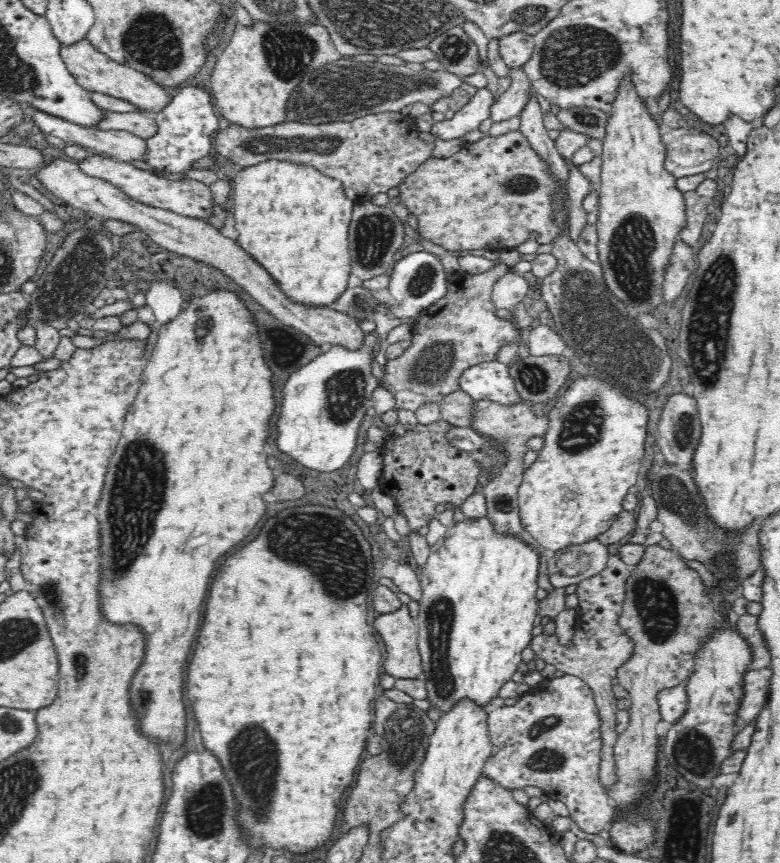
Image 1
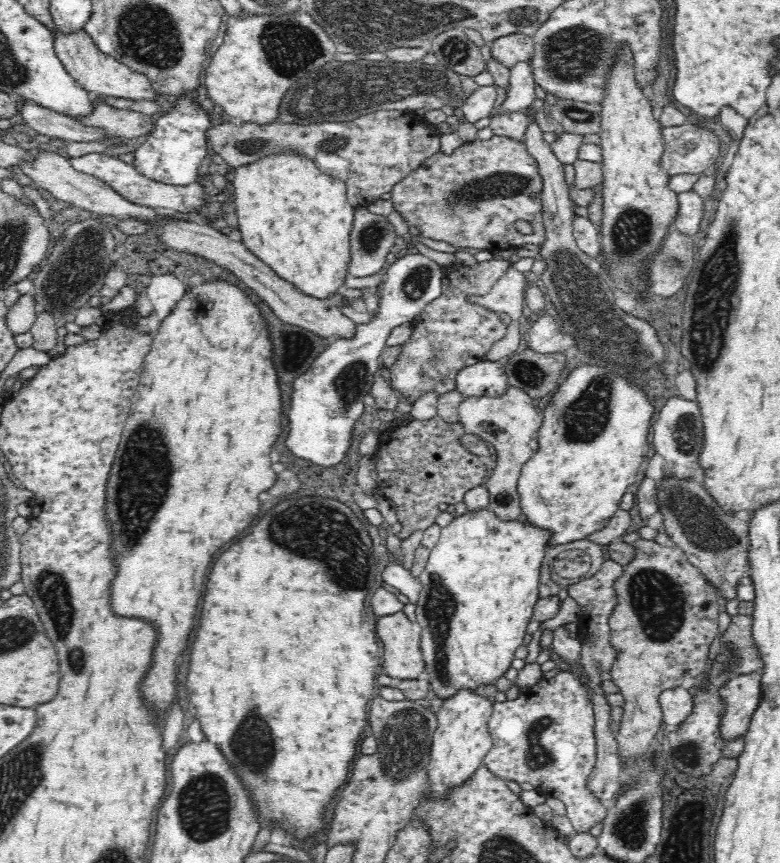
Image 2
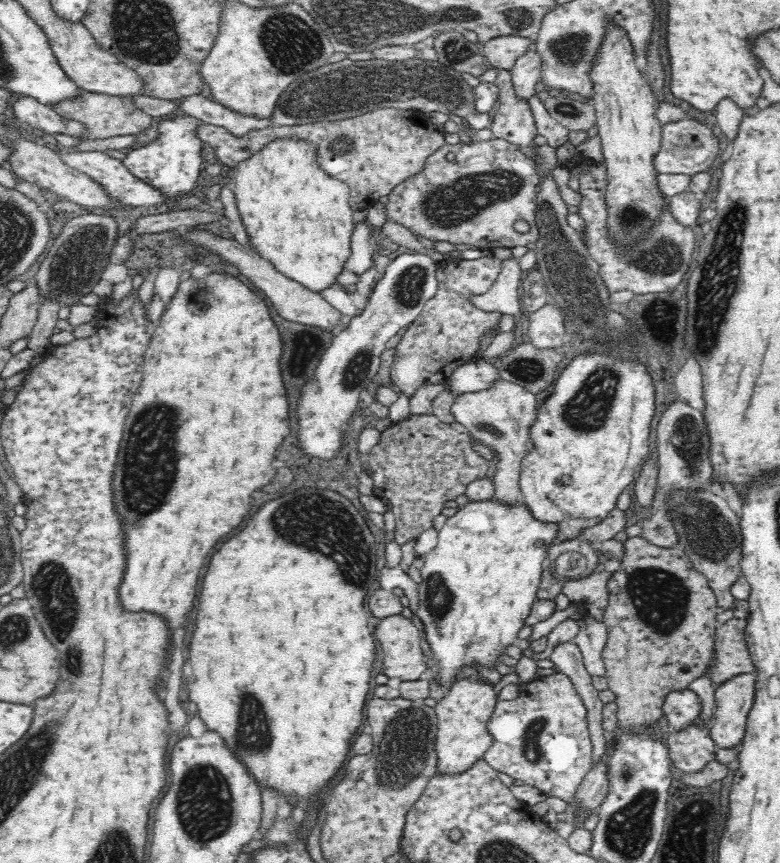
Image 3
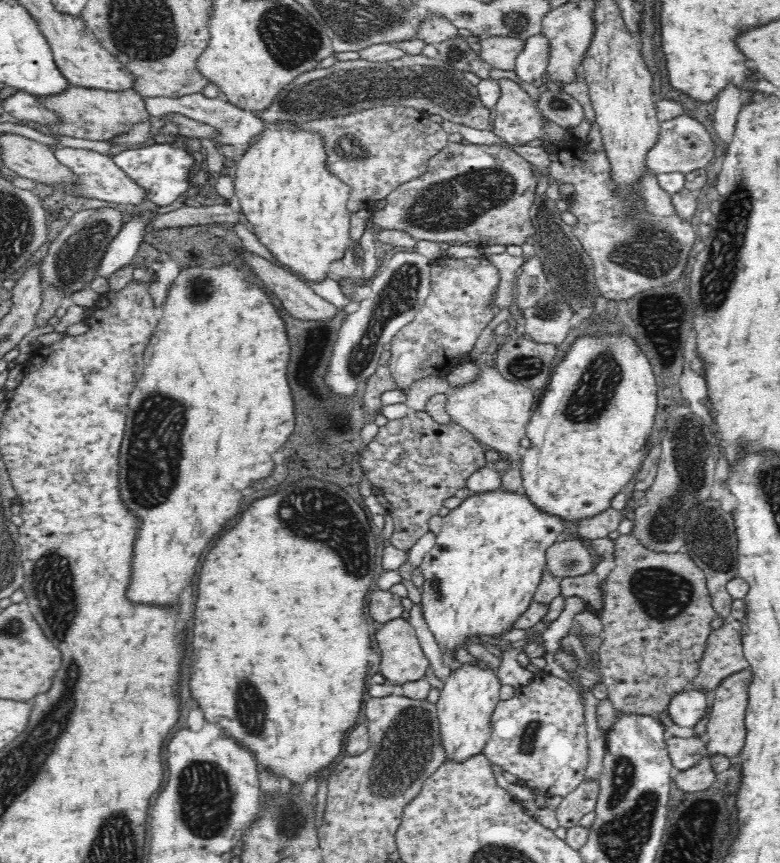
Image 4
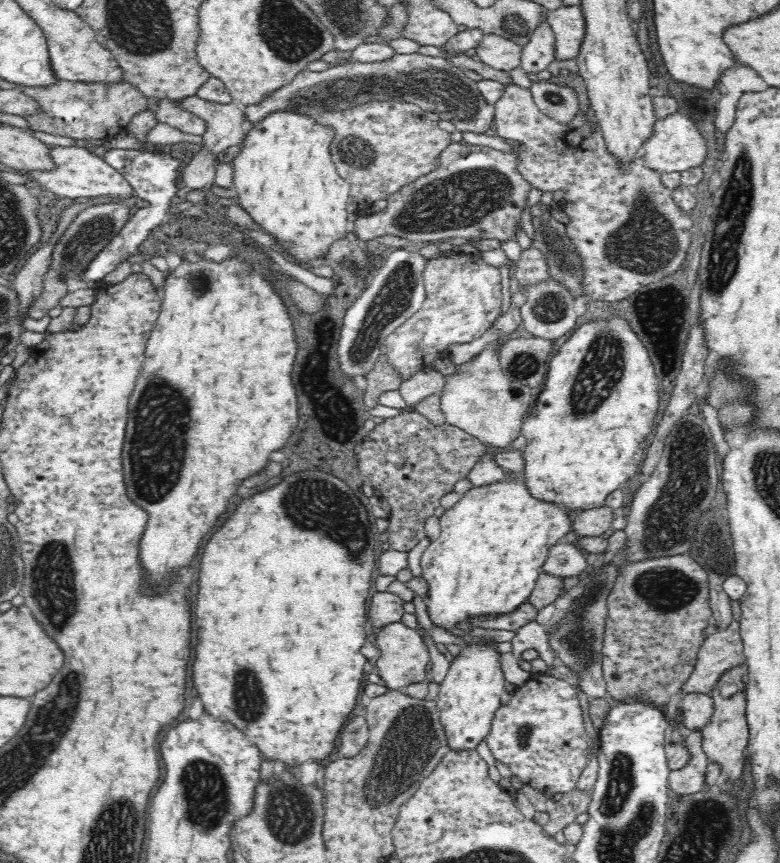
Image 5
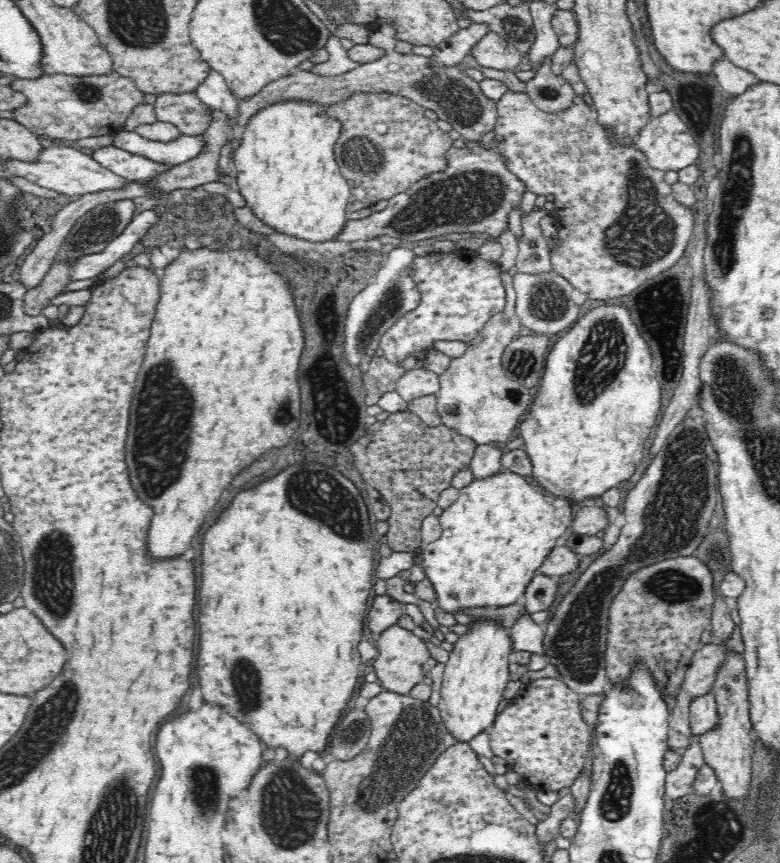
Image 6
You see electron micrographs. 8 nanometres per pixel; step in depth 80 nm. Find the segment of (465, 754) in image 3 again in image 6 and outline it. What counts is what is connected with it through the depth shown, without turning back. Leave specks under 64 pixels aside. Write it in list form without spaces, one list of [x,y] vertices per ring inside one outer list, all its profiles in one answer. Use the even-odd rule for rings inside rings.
[[[482,616],[470,624],[466,624],[468,630],[458,635],[453,648],[448,652],[448,661],[444,665],[444,674],[441,686],[441,699],[437,707],[440,709],[442,721],[454,739],[462,743],[468,743],[475,735],[488,730],[495,722],[498,714],[498,706],[502,702],[502,694],[506,690],[509,681],[508,664],[512,661],[513,640],[508,628],[495,618]]]

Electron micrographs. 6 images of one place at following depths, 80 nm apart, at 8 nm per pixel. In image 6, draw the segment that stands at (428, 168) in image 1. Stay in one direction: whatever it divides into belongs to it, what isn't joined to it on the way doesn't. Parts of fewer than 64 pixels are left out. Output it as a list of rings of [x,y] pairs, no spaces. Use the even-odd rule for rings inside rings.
[[[478,144],[457,149],[450,147],[446,160],[446,170],[430,174],[389,198],[386,209],[364,219],[348,219],[342,232],[332,240],[352,243],[387,234],[403,242],[416,242],[440,234],[456,237],[460,232],[486,232],[490,237],[499,237],[502,230],[508,228],[508,214],[512,208],[520,206],[526,185],[506,169],[504,157],[495,149],[485,150]]]

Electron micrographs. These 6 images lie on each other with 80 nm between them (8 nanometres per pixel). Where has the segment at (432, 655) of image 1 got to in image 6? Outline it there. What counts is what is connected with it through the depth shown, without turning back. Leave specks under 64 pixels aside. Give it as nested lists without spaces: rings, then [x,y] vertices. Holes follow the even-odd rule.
[[[505,468],[500,470],[498,474],[492,474],[492,476],[486,476],[486,478],[474,478],[468,486],[462,486],[462,488],[458,489],[457,500],[439,515],[443,529],[442,536],[438,540],[423,546],[423,571],[436,589],[437,601],[435,607],[439,606],[444,612],[454,614],[454,612],[458,612],[462,608],[470,608],[470,606],[483,609],[489,606],[508,606],[508,604],[514,604],[516,601],[521,600],[522,594],[524,594],[524,588],[526,588],[526,584],[530,582],[530,579],[536,575],[538,566],[546,560],[550,551],[556,547],[556,540],[571,527],[571,523],[573,522],[571,505],[571,500],[563,496],[554,496],[553,494],[546,493],[536,484],[532,483],[532,480],[529,478],[518,475]]]

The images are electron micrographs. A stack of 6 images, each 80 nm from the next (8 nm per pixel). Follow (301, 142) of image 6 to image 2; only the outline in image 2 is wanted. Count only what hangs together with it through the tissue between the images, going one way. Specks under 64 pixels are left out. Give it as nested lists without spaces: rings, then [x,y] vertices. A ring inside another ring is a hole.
[[[295,150],[272,152],[272,154],[268,154],[268,156],[260,158],[260,160],[256,160],[256,162],[250,162],[250,164],[236,167],[234,171],[234,196],[232,197],[232,201],[237,215],[237,226],[240,232],[239,239],[244,244],[244,247],[248,248],[248,250],[254,253],[256,257],[260,258],[262,262],[270,266],[270,269],[274,270],[278,277],[284,279],[284,281],[288,283],[292,283],[296,289],[300,290],[300,293],[309,294],[309,296],[315,296],[316,298],[329,298],[330,294],[343,290],[345,288],[345,277],[347,276],[351,260],[350,233],[355,213],[355,207],[350,204],[347,199],[346,183],[333,176],[324,174],[316,164],[314,164],[311,158]]]

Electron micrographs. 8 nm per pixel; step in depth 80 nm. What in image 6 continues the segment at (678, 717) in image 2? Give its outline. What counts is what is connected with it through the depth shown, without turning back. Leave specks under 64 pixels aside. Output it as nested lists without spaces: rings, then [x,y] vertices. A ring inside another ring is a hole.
[[[714,694],[695,698],[691,702],[689,711],[691,732],[696,739],[706,732],[718,730],[720,720]]]

